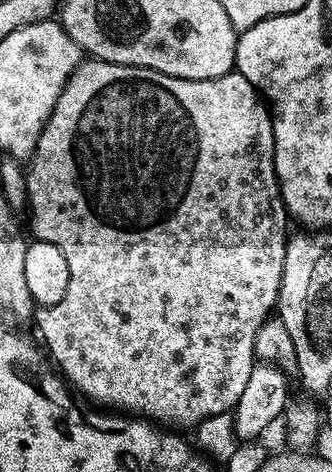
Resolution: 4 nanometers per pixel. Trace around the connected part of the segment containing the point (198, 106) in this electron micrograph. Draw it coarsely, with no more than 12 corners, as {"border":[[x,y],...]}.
{"border":[[83,60],[24,173],[82,399],[236,406],[287,215],[241,74]]}

